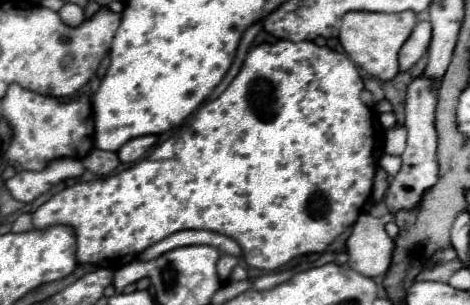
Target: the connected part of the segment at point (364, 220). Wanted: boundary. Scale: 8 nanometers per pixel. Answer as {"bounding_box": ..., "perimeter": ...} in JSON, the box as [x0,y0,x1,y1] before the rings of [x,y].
{"bounding_box":[345,213,393,277],"perimeter":[[[361,213],[357,223],[353,225],[351,235],[345,241],[345,249],[349,255],[347,265],[365,277],[385,275],[391,261],[393,239],[385,233],[385,223],[389,217],[373,217],[369,213]]]}

